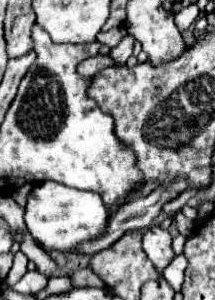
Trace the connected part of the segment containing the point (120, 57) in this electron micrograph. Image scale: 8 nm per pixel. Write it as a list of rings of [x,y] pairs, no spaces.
[[[126,34],[126,36],[122,38],[122,42],[110,50],[110,56],[112,56],[118,64],[126,64],[126,60],[132,56],[132,48],[134,48],[134,36]]]

